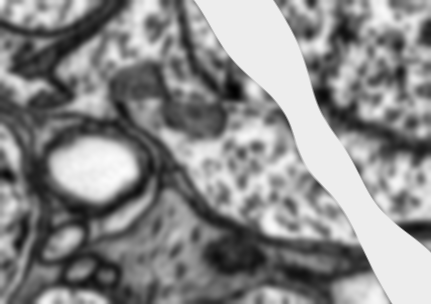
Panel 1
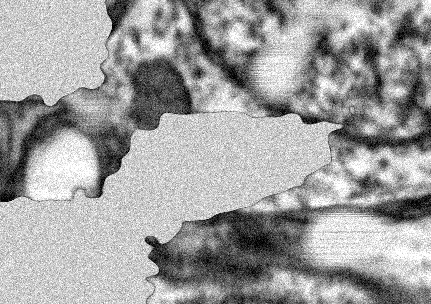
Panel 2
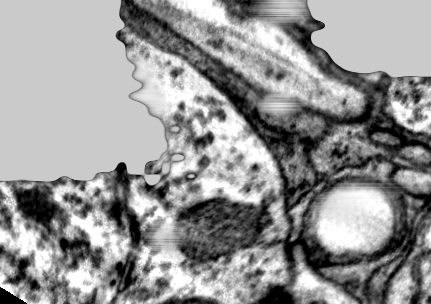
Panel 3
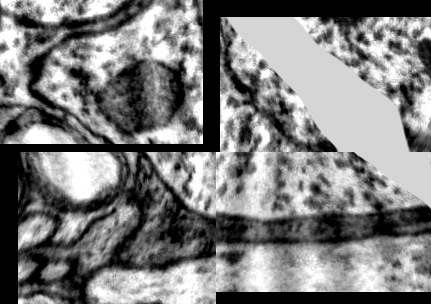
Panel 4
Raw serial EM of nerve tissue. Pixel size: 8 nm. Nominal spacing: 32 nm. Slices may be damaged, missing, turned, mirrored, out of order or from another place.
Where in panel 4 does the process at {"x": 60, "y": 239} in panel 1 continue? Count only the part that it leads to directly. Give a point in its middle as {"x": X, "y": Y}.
{"x": 28, "y": 233}

